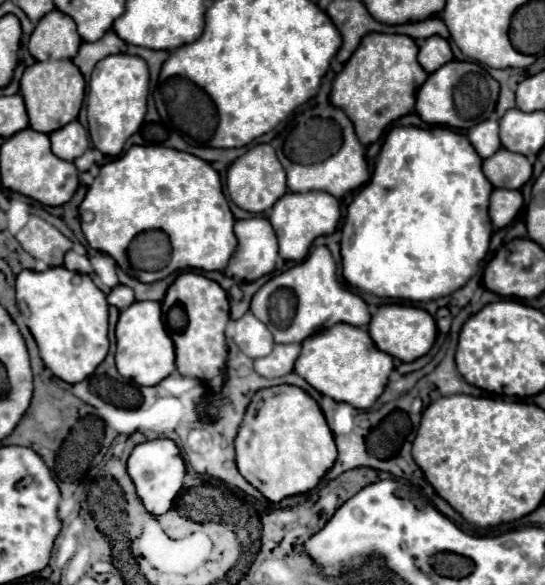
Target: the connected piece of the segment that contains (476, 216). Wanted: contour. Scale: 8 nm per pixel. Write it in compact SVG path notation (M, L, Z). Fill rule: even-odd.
M394 126L386 135L370 182L364 184L364 188L358 192L358 196L348 206L346 222L344 222L344 228L342 228L342 242L340 242L344 280L360 292L368 292L368 294L380 296L380 298L400 298L400 300L410 300L410 302L428 302L428 300L436 300L436 298L442 298L442 296L456 292L474 276L480 260L488 252L488 242L490 242L490 236L492 236L492 224L490 224L490 216L488 216L490 194L492 194L492 184L484 176L482 160L476 154L476 150L472 148L472 144L468 142L466 136L456 134L456 132L452 132L444 126L427 128Z

